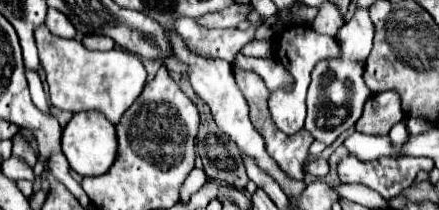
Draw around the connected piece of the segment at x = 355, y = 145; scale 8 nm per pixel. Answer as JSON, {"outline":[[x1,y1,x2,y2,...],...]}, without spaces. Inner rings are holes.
{"outline":[[360,132,350,134,344,140,348,152,356,154,360,160,376,160,380,156,396,156,396,150,390,146,388,136,366,136]]}

